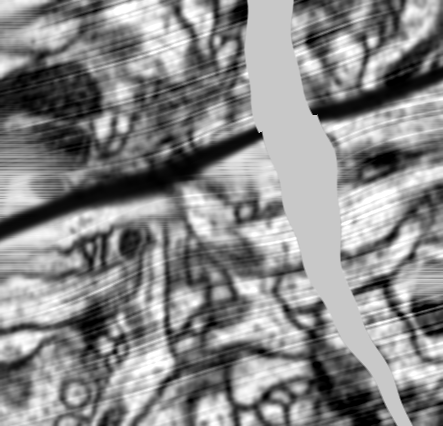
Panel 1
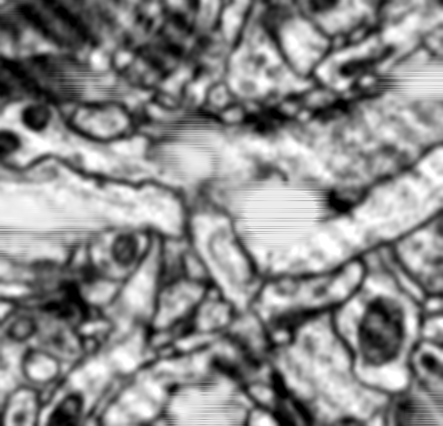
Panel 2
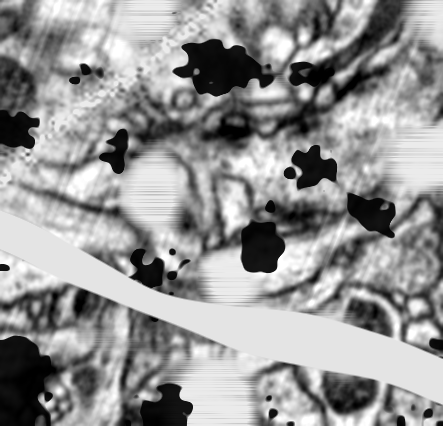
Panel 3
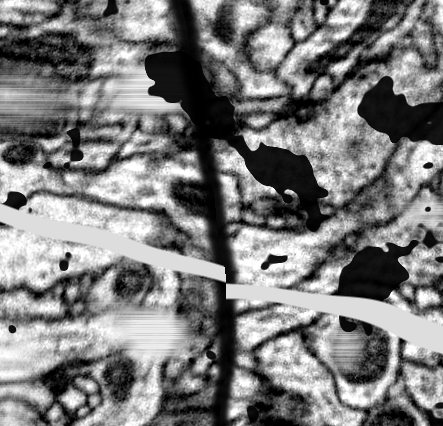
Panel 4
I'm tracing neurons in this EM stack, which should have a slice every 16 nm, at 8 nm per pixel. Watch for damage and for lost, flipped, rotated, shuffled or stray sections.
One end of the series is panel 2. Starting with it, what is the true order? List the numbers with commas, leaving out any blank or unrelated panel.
2, 1, 3, 4

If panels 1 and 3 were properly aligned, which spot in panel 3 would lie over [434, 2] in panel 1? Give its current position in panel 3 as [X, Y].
[371, 4]

